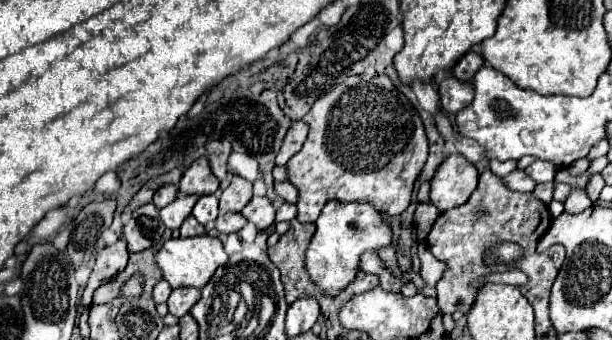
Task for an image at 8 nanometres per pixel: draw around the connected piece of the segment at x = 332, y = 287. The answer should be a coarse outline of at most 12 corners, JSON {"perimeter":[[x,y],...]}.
{"perimeter":[[330,200],[306,250],[324,296],[338,296],[366,250],[392,244],[368,202]]}

